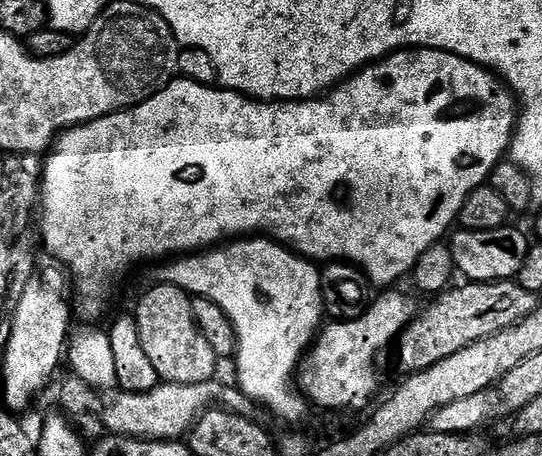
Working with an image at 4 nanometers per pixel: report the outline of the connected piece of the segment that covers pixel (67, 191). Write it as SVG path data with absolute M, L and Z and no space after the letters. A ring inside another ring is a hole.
M413 47L389 53L381 61L374 61L341 81L327 95L309 97L305 101L261 101L235 93L233 89L173 79L132 108L87 121L84 125L74 125L55 138L47 154L44 177L42 173L42 245L70 270L75 288L76 285L80 288L81 299L96 305L104 305L111 299L120 277L126 276L135 265L144 265L147 261L160 263L173 255L203 251L229 239L259 233L271 235L301 257L316 263L350 261L368 274L373 286L392 287L399 277L407 273L409 276L421 255L437 244L452 224L457 224L460 208L470 191L485 184L494 167L505 160L516 131L517 116L518 102L512 90L491 69L441 49Z

